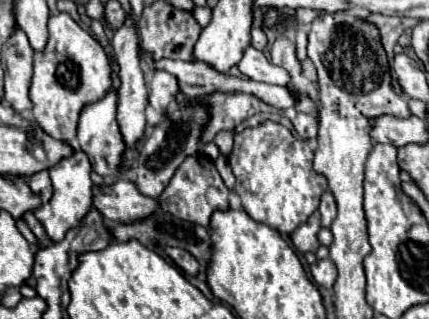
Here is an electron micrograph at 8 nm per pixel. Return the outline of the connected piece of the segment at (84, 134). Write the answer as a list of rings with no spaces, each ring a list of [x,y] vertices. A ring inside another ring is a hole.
[[[111,86],[101,100],[91,102],[81,110],[79,128],[77,128],[77,140],[81,150],[87,152],[93,170],[101,174],[105,180],[121,176],[117,174],[117,158],[121,158],[121,132],[115,120],[115,112],[117,112],[117,90]]]

